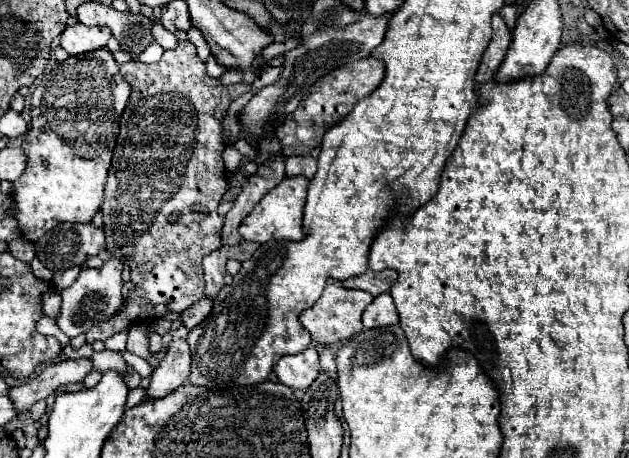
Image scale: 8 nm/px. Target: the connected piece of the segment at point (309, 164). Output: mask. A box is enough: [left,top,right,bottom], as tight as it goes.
[285,155,317,179]

